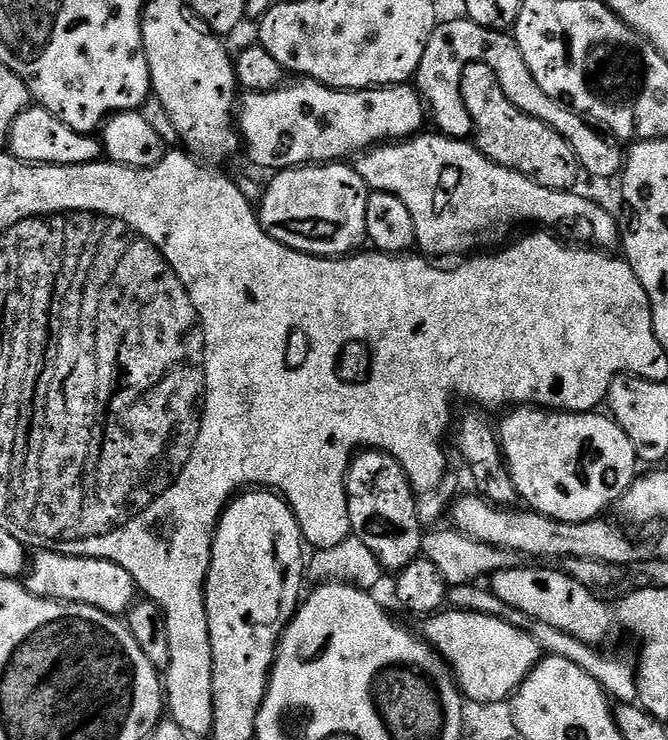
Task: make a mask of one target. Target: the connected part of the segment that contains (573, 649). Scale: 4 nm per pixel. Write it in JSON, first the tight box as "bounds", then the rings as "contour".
{"bounds":[459,590,637,705],"contour":[[[464,590],[459,593],[459,596],[461,595],[459,604],[461,609],[481,612],[487,616],[499,616],[500,619],[510,622],[510,626],[514,626],[519,632],[528,632],[539,642],[541,649],[547,655],[566,658],[570,662],[574,662],[574,666],[586,670],[586,674],[590,674],[590,678],[594,678],[594,682],[598,682],[613,701],[630,705],[637,703],[636,670],[631,663],[627,664],[626,661],[619,660],[616,656],[607,656],[604,653],[607,651],[600,648],[591,648],[588,644],[578,642],[578,638],[570,638],[570,634],[562,634],[562,630],[554,630],[554,626],[550,626],[546,622],[529,620],[528,616],[519,612],[517,608],[501,604],[497,596],[491,594],[479,596],[478,593],[472,591],[476,590]]]}

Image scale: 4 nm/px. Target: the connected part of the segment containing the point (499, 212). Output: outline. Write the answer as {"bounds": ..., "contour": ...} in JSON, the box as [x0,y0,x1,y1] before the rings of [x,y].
{"bounds":[354,134,622,257],"contour":[[[417,134],[399,142],[385,142],[363,153],[355,161],[354,167],[372,192],[394,194],[402,198],[402,202],[406,202],[406,210],[410,210],[410,218],[414,218],[419,251],[425,257],[460,255],[463,257],[465,254],[495,249],[509,239],[507,236],[519,224],[543,226],[548,230],[556,230],[559,224],[576,224],[577,230],[582,235],[589,236],[593,240],[589,241],[600,250],[612,250],[615,249],[612,248],[615,244],[617,247],[621,243],[622,228],[616,225],[615,218],[602,205],[579,196],[579,191],[559,192],[550,190],[546,186],[538,186],[538,182],[495,164],[480,153],[475,143],[468,140],[454,140],[451,136],[439,134],[424,135]]]}

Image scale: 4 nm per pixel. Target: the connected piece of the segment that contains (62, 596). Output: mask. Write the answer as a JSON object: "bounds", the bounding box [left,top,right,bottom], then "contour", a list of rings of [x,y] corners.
{"bounds":[22,551,138,617],"contour":[[[37,551],[37,556],[31,557],[30,563],[26,569],[26,575],[22,583],[28,589],[30,594],[38,598],[47,600],[65,600],[67,604],[81,604],[82,606],[94,606],[111,616],[123,617],[128,609],[136,603],[138,599],[138,589],[134,578],[122,566],[118,566],[109,560],[102,558],[86,558],[85,556],[67,556],[57,552]]]}

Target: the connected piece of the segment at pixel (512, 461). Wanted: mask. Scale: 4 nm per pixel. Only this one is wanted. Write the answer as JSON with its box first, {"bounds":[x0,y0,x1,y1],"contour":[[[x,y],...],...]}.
{"bounds":[498,406,638,524],"contour":[[[516,406],[503,413],[504,421],[498,424],[500,449],[508,464],[508,473],[516,487],[519,499],[531,511],[549,516],[558,522],[581,524],[603,517],[608,507],[615,505],[633,480],[637,479],[638,461],[630,438],[611,415],[595,412],[553,412],[535,406]]]}

